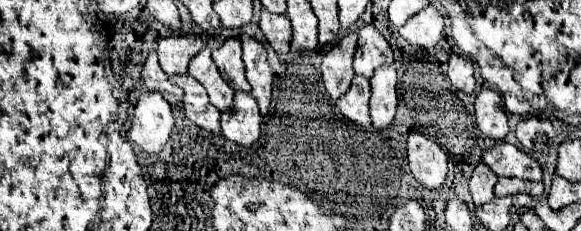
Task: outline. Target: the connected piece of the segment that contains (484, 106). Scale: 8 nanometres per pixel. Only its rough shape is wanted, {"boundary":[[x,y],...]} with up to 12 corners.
{"boundary":[[492,89],[476,95],[480,131],[502,141],[508,117],[502,97]]}

